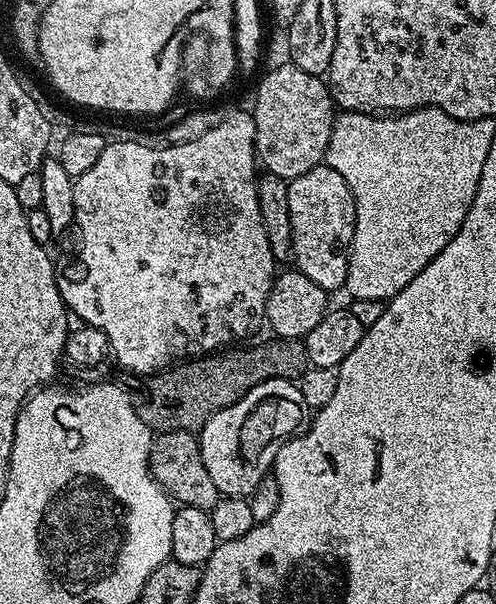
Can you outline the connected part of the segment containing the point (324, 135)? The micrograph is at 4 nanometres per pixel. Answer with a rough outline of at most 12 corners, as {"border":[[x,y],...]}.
{"border":[[290,64],[258,79],[258,161],[278,178],[324,165],[337,107]]}

